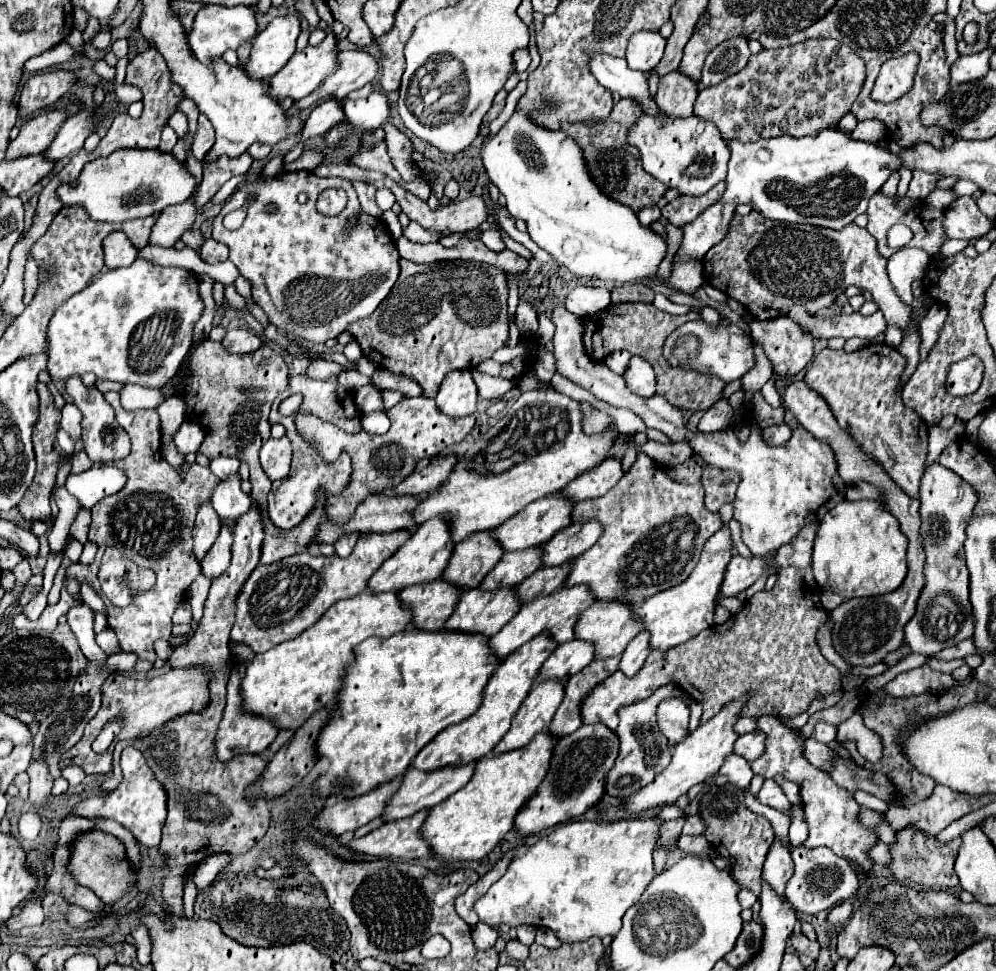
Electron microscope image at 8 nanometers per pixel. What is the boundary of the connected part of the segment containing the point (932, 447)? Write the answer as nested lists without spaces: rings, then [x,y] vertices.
[[[962,421],[954,423],[950,429],[942,429],[942,427],[930,427],[928,431],[928,459],[926,459],[926,465],[930,463],[936,463],[940,453],[952,445],[952,441],[960,439],[964,435],[964,425]]]

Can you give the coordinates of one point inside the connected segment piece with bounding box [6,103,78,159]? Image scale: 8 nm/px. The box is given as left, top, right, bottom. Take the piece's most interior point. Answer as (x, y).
(35, 135)

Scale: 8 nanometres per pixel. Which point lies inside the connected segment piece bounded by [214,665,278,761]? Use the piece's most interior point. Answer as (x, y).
(238, 733)

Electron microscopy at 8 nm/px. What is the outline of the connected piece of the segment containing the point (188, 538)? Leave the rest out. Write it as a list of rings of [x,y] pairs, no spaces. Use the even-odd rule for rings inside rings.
[[[112,393],[104,395],[106,401],[114,407],[116,411],[116,421],[128,431],[130,441],[132,441],[132,451],[128,457],[120,459],[116,463],[118,469],[122,469],[128,475],[128,483],[124,485],[124,489],[120,489],[116,495],[110,495],[106,499],[102,499],[96,507],[92,507],[92,525],[88,531],[88,541],[98,545],[98,553],[92,565],[70,565],[66,569],[66,573],[78,577],[78,581],[90,581],[90,585],[98,591],[98,595],[104,599],[106,603],[106,611],[108,611],[108,627],[116,631],[118,643],[122,647],[122,651],[132,651],[142,659],[154,661],[156,653],[154,653],[154,641],[156,639],[166,639],[172,633],[172,615],[174,609],[178,605],[178,599],[186,595],[190,583],[200,575],[200,563],[196,561],[194,553],[192,553],[192,527],[194,527],[194,517],[198,513],[200,503],[208,501],[212,489],[216,487],[216,483],[220,481],[218,477],[214,477],[208,468],[199,464],[194,464],[189,471],[180,475],[176,473],[176,469],[168,463],[164,463],[164,459],[160,457],[160,419],[156,411],[124,411],[120,405],[120,397],[112,397]],[[106,547],[116,547],[120,553],[124,553],[128,559],[132,559],[136,565],[148,567],[156,573],[156,583],[150,591],[143,592],[134,601],[124,607],[118,609],[116,605],[110,603],[110,599],[102,593],[100,583],[98,583],[98,565],[102,559],[102,553]]]

